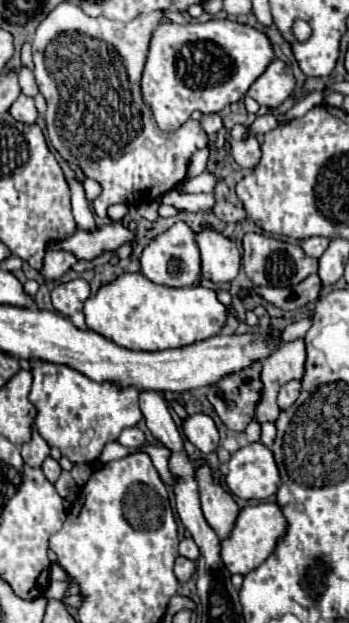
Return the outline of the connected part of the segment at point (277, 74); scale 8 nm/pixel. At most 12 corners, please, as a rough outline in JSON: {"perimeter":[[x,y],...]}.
{"perimeter":[[273,59],[247,95],[279,107],[295,91],[287,63]]}

